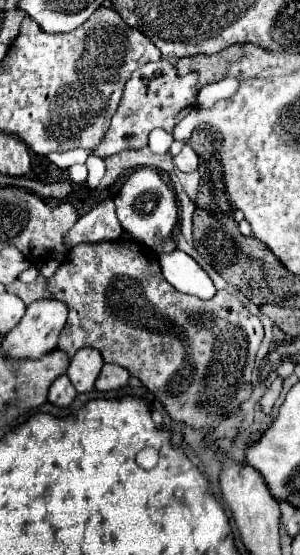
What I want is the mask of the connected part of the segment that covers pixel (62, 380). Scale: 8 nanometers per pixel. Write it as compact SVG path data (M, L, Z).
M66 375L58 377L58 381L54 381L54 385L50 385L48 389L48 401L58 407L68 407L74 401L74 397L76 397L76 389Z

